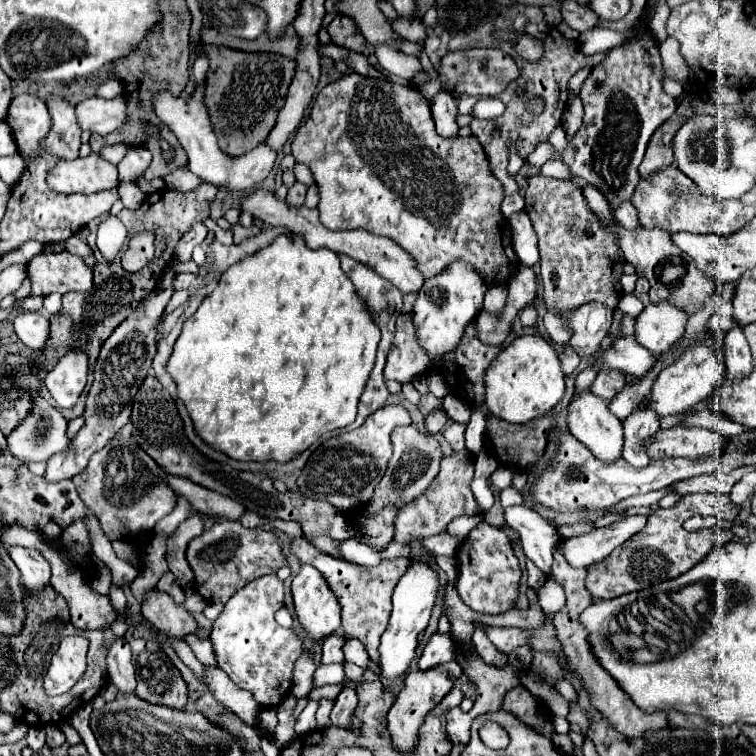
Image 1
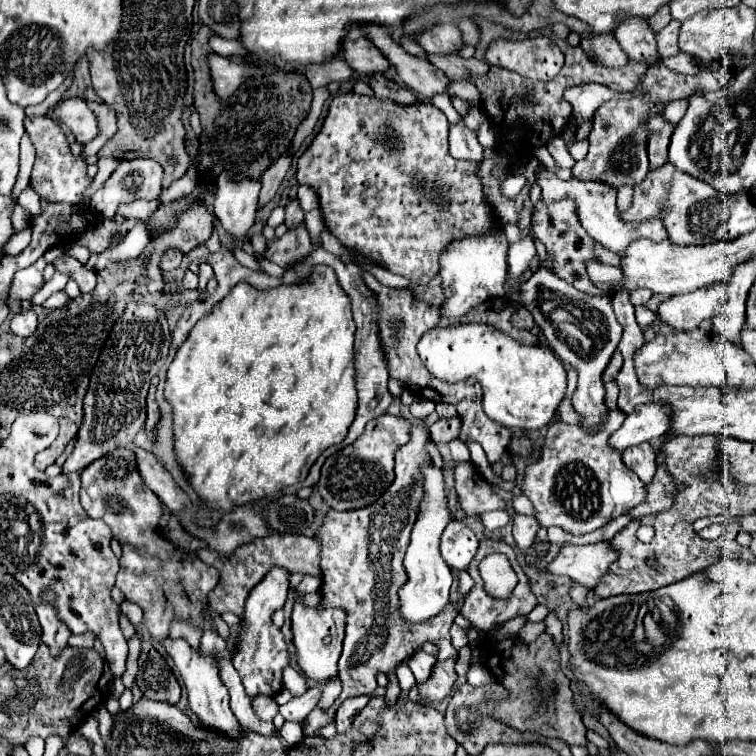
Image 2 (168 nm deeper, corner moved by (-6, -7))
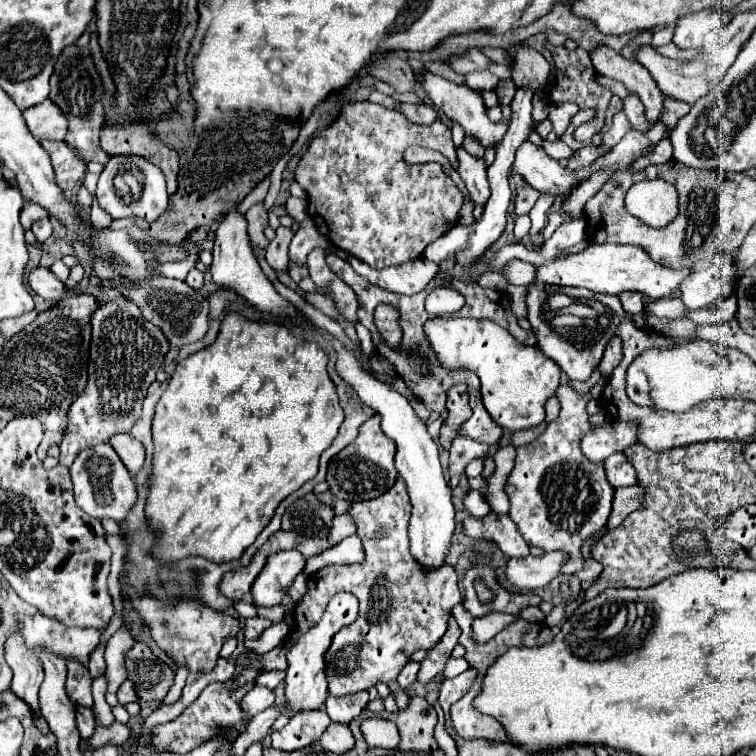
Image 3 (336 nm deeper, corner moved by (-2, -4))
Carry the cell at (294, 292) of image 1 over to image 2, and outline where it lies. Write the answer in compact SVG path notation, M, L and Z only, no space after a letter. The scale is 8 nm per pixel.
M316 266L312 278L306 284L296 284L296 286L278 286L268 292L258 292L248 284L236 284L232 292L208 314L202 318L194 330L190 332L188 340L178 348L174 362L168 368L168 380L164 388L164 398L170 402L172 412L174 412L174 454L188 476L190 486L194 492L200 496L202 508L196 516L196 524L202 528L214 528L220 518L228 512L232 512L236 506L244 504L254 504L260 502L282 488L290 484L302 482L312 464L318 460L318 456L334 444L340 444L346 438L346 432L356 416L356 386L354 386L354 320L350 312L350 300L338 286L338 280L334 278L334 272L328 266Z

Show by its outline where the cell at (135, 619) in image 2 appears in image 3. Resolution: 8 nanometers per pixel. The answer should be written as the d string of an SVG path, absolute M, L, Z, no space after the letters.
M128 625L120 627L118 633L114 633L106 645L106 677L108 677L108 691L106 691L106 701L110 707L118 705L117 691L120 683L126 679L126 669L124 669L124 655L132 649L134 645L134 635Z

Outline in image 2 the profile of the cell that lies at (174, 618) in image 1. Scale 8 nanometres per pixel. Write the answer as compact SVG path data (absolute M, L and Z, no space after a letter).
M166 638L164 648L172 656L172 660L174 660L174 664L176 664L176 668L178 668L182 680L184 680L184 686L188 690L190 710L198 716L198 724L202 728L206 728L206 730L226 734L228 738L238 738L242 728L240 728L236 716L230 710L230 704L228 704L230 696L228 696L228 690L226 690L226 686L222 684L222 680L218 676L216 658L202 658L198 650L192 650L188 646L186 640L170 640L170 638Z

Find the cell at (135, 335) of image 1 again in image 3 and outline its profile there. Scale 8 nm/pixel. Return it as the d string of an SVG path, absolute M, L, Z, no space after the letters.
M126 297L102 303L102 307L94 313L92 319L92 345L90 345L90 375L84 393L72 403L68 413L68 429L60 443L60 465L70 467L80 451L106 443L110 435L128 433L132 425L138 421L142 411L142 401L146 397L146 387L156 379L156 367L162 367L162 357L166 355L170 343L162 329L142 317L142 311Z

